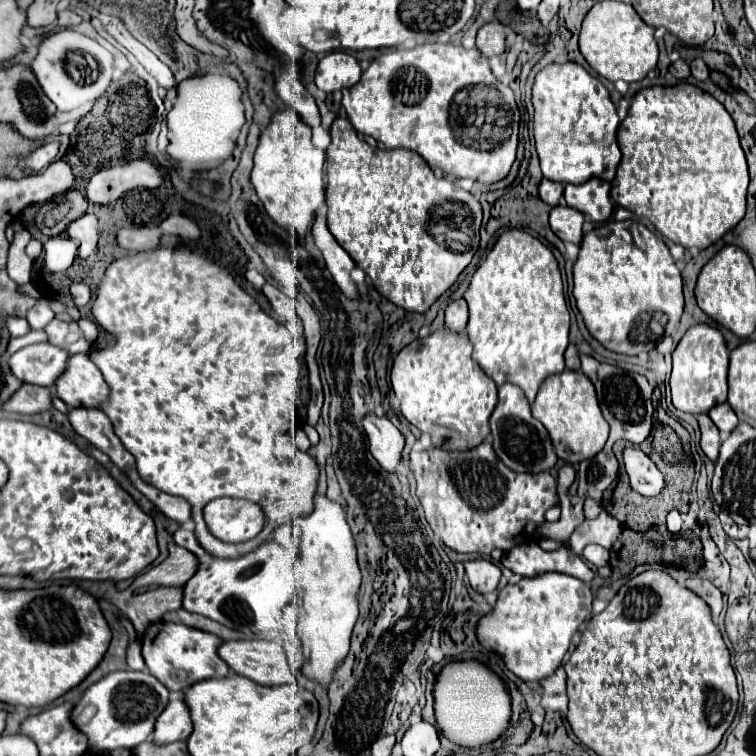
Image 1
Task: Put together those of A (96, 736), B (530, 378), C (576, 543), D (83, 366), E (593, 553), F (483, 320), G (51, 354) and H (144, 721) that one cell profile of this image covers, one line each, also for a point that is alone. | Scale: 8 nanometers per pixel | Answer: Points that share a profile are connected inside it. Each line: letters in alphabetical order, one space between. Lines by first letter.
A H
B F
C
D
E
G

